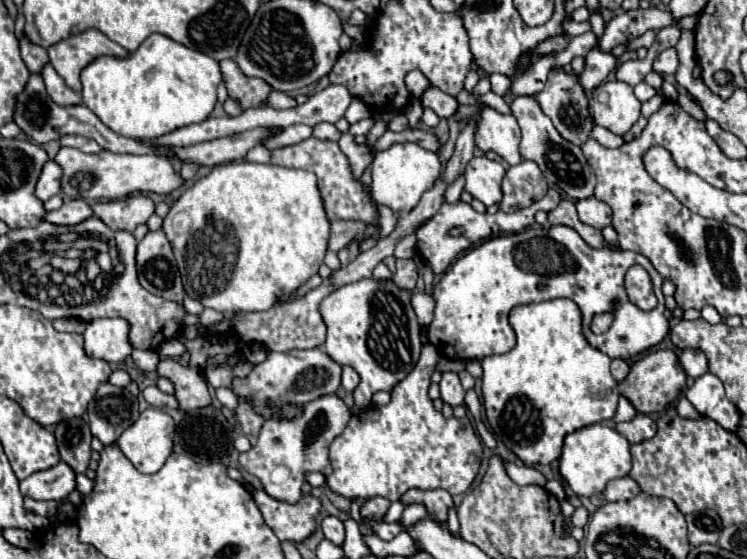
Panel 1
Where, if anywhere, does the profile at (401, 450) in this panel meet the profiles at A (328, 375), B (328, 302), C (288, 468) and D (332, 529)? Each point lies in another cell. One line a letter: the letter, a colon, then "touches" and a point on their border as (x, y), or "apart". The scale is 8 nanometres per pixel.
A: apart
B: touches (410, 370)
C: touches (331, 443)
D: apart

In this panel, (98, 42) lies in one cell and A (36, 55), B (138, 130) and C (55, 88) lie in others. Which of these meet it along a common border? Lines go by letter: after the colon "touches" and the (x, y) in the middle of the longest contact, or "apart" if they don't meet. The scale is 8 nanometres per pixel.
A: touches (49, 56)
B: touches (93, 60)
C: touches (63, 79)

